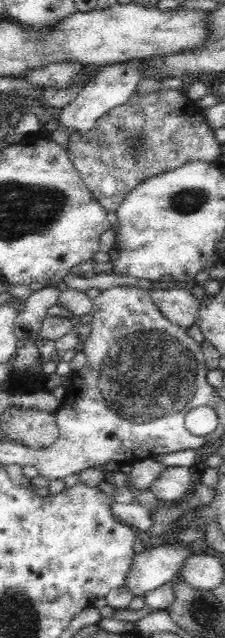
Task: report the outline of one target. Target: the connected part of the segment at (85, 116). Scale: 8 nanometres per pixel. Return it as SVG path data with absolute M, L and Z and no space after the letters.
M130 60L121 64L110 64L99 68L98 73L80 90L76 98L62 109L58 120L73 134L74 131L90 131L91 127L106 112L123 104L136 90L136 85L144 79L140 60Z

